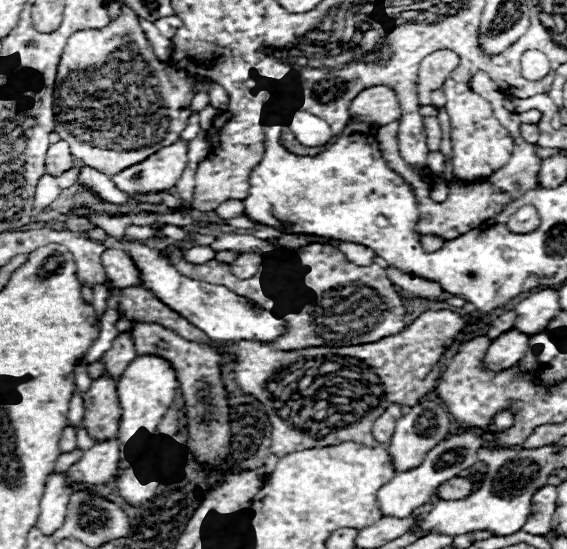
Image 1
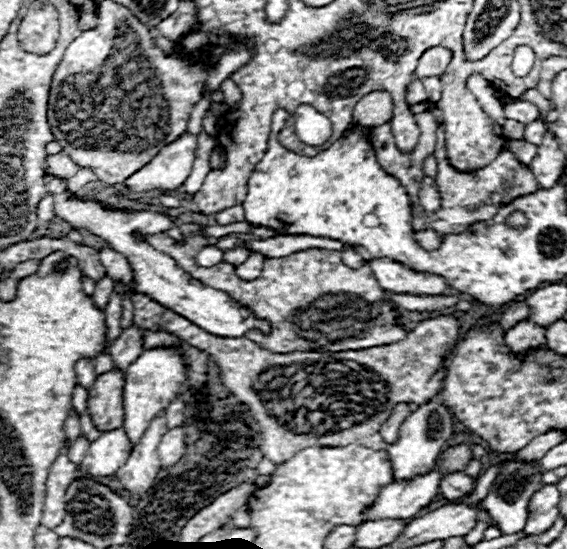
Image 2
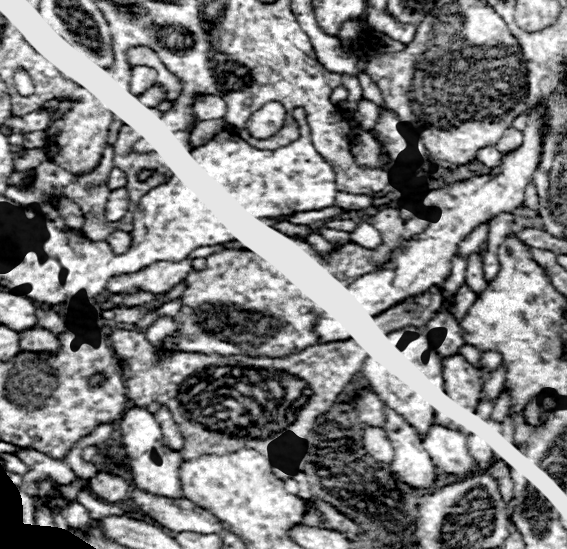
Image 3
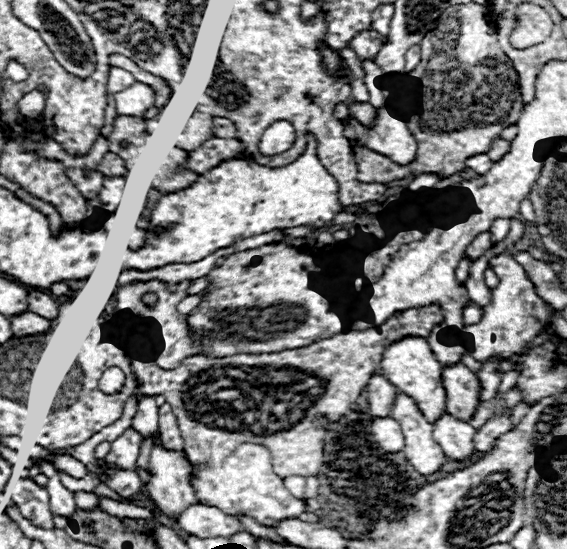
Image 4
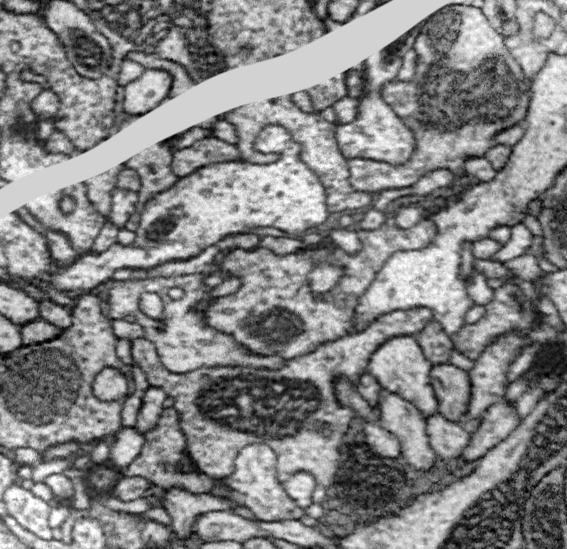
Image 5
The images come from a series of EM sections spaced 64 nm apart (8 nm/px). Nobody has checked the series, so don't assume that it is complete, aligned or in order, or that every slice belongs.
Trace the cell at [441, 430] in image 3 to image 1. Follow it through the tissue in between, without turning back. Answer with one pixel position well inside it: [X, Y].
[99, 463]

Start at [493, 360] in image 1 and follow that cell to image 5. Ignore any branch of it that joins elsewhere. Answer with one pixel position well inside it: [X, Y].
[34, 332]

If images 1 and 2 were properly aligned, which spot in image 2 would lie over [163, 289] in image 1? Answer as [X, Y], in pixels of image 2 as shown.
[167, 292]

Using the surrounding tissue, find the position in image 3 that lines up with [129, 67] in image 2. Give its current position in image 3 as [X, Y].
[443, 54]

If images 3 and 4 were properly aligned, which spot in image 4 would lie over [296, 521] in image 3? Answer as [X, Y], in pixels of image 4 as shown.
[300, 521]

